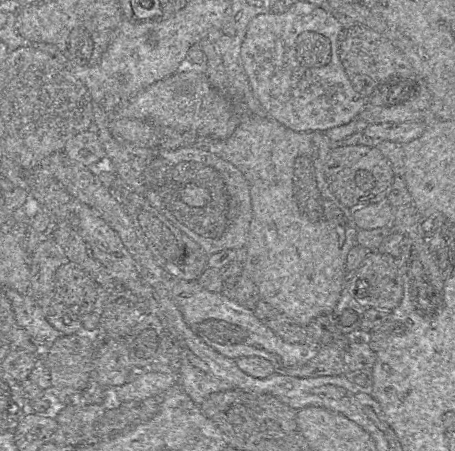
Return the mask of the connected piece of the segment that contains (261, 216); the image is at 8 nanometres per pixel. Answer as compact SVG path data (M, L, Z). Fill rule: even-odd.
M247 114L233 134L224 140L178 132L170 127L156 127L138 119L113 115L112 133L139 147L179 149L198 147L225 159L240 170L250 188L252 219L247 242L242 254L244 273L259 290L260 299L270 304L301 327L322 314L331 314L346 285L346 259L356 245L358 228L352 218L352 208L342 205L331 193L324 177L324 165L333 144L324 132L296 132L286 128L269 116Z

